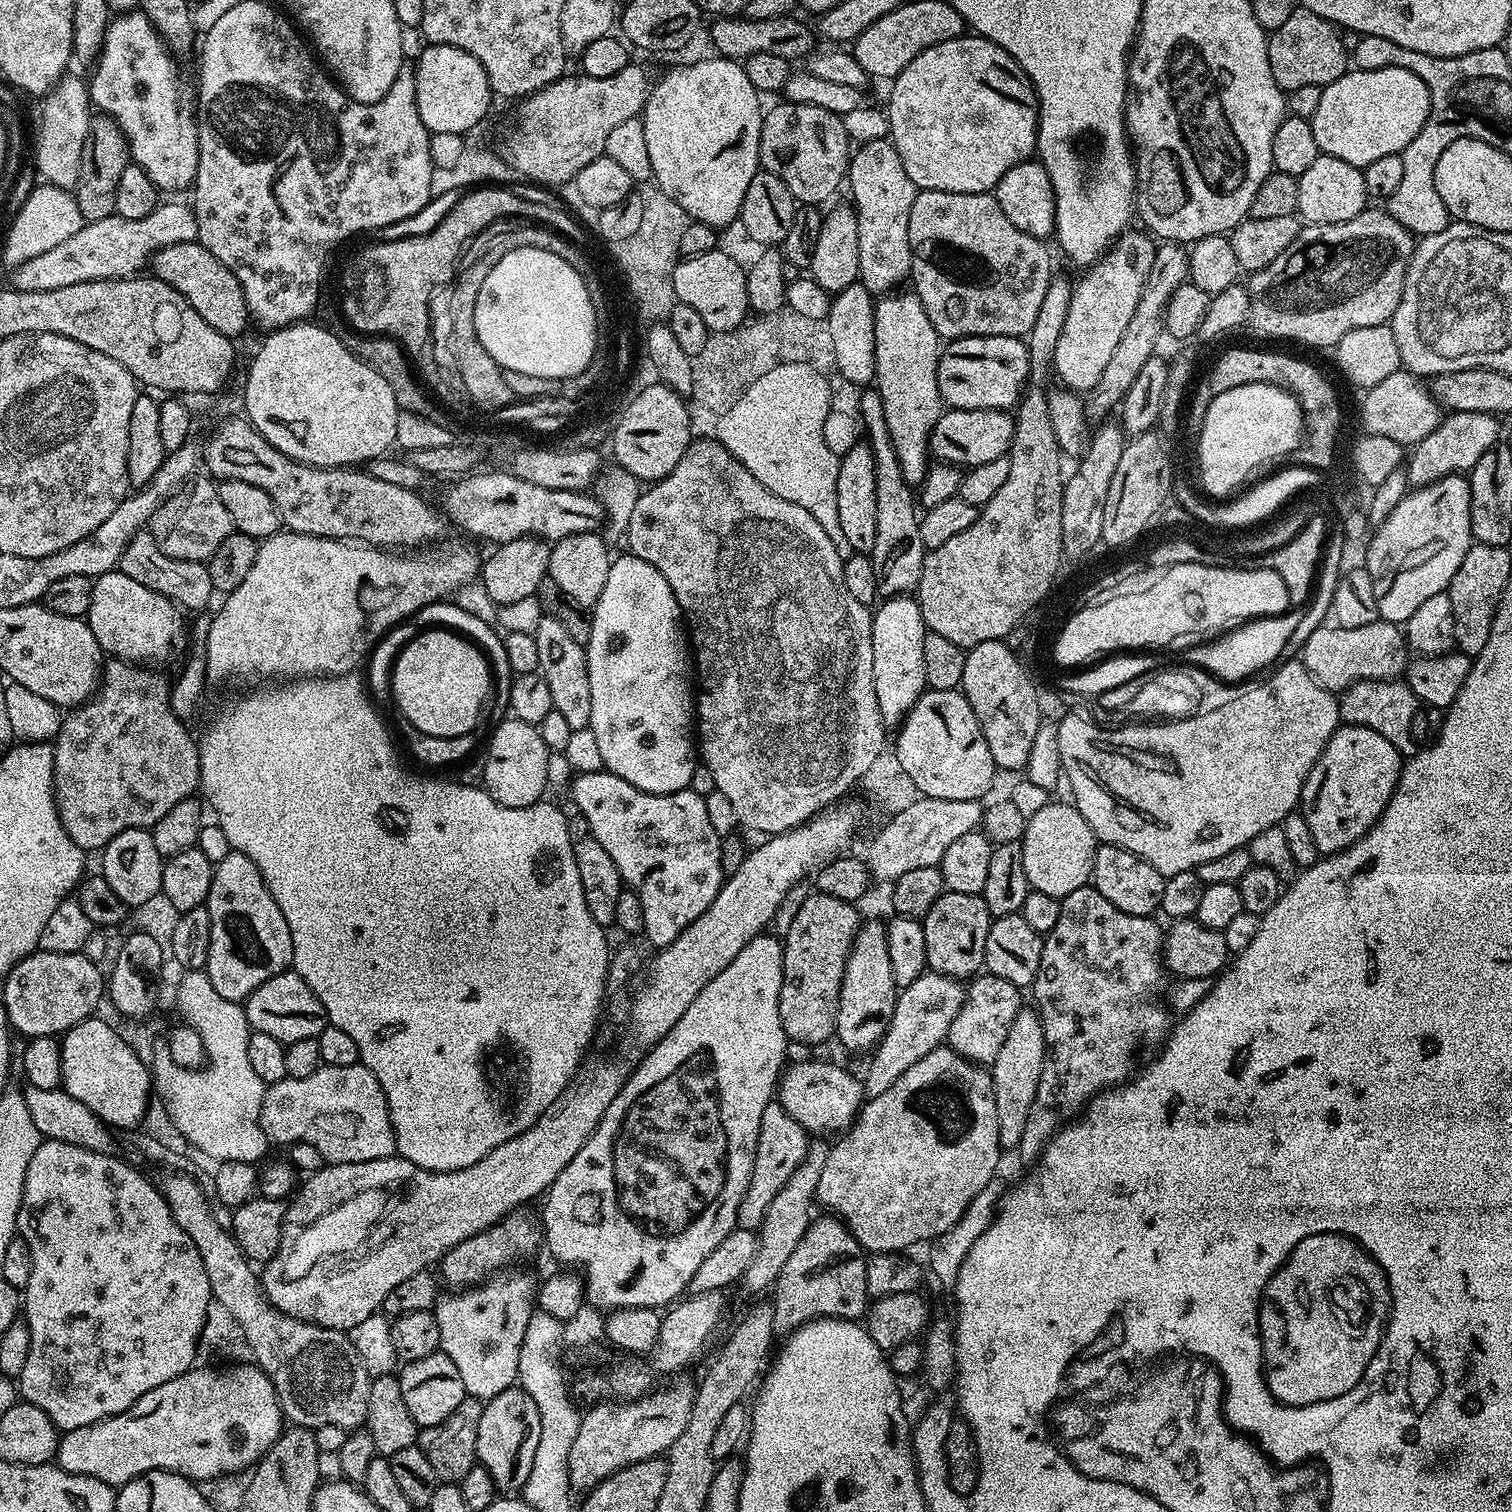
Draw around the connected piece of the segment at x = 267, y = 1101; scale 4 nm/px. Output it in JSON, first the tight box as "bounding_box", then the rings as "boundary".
{"bounding_box":[260,1062,397,1164],"boundary":[[[359,1062],[350,1066],[325,1064],[314,1070],[310,1078],[287,1075],[277,1084],[267,1085],[260,1111],[260,1125],[269,1141],[276,1143],[277,1140],[283,1146],[309,1144],[329,1164],[365,1164],[374,1158],[397,1155],[396,1135],[392,1129],[386,1094],[378,1078],[374,1078],[372,1071]]]}

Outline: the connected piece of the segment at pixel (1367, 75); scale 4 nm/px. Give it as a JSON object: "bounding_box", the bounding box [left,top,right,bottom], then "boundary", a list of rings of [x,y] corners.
{"bounding_box":[1311,66,1432,170],"boundary":[[[1387,66],[1349,70],[1332,84],[1324,85],[1320,93],[1318,110],[1314,110],[1311,119],[1314,142],[1318,142],[1323,155],[1350,162],[1355,168],[1363,170],[1377,158],[1386,158],[1386,154],[1403,152],[1406,145],[1418,134],[1418,130],[1422,130],[1422,126],[1428,121],[1431,109],[1432,103],[1426,82],[1422,82],[1422,78],[1418,78],[1418,74],[1410,70]]]}

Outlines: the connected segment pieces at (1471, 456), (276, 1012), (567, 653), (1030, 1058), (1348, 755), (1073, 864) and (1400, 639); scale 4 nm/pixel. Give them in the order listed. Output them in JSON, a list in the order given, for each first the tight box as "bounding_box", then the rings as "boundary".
[{"bounding_box":[1406,411,1501,488],"boundary":[[[1449,411],[1440,424],[1426,434],[1411,449],[1406,460],[1406,479],[1412,488],[1421,488],[1443,476],[1467,474],[1472,467],[1501,439],[1501,421],[1490,412],[1453,412]]]},{"bounding_box":[242,970,326,1045],"boundary":[[[289,970],[262,982],[258,990],[254,990],[242,1004],[248,1019],[248,1027],[252,1032],[270,1034],[270,1038],[278,1038],[282,1045],[290,1045],[302,1038],[316,1038],[326,1026],[326,1017],[322,1002],[306,986],[306,982],[295,970]]]},{"bounding_box":[535,615,591,732],"boundary":[[[541,615],[535,633],[538,642],[539,674],[546,678],[546,686],[550,686],[550,702],[552,710],[564,715],[565,721],[573,732],[591,725],[590,718],[590,674],[588,673],[588,654],[585,645],[574,642],[569,632],[558,622],[558,618]]]},{"bounding_box":[990,1007,1044,1149],"boundary":[[[1021,1007],[1014,1022],[1010,1022],[1010,1031],[1006,1034],[1006,1042],[1002,1042],[1002,1050],[998,1050],[998,1058],[990,1065],[994,1086],[994,1106],[998,1106],[998,1138],[1001,1149],[1015,1149],[1020,1143],[1022,1130],[1026,1130],[1026,1117],[1030,1115],[1030,1106],[1034,1106],[1034,1098],[1038,1094],[1038,1078],[1042,1078],[1043,1061],[1044,1035],[1040,1016],[1031,1007]]]},{"bounding_box":[1298,723,1401,854],"boundary":[[[1341,723],[1330,742],[1326,742],[1310,774],[1306,774],[1306,782],[1300,791],[1298,810],[1306,818],[1306,826],[1310,826],[1310,834],[1314,834],[1314,846],[1318,846],[1321,854],[1341,852],[1342,849],[1349,848],[1375,826],[1382,810],[1386,810],[1394,794],[1401,767],[1400,751],[1390,742],[1386,742],[1386,738],[1378,734],[1378,730]]]},{"bounding_box":[1020,802,1098,901],"boundary":[[[1049,802],[1042,806],[1042,810],[1038,810],[1038,814],[1027,817],[1024,838],[1020,841],[1022,866],[1026,866],[1029,889],[1050,894],[1059,901],[1091,881],[1098,843],[1075,803],[1067,803]]]},{"bounding_box":[1298,619,1410,694],"boundary":[[[1379,619],[1355,630],[1327,627],[1314,629],[1305,638],[1304,649],[1298,653],[1306,671],[1327,692],[1339,694],[1359,680],[1395,680],[1405,675],[1410,663],[1410,649],[1401,625]]]}]

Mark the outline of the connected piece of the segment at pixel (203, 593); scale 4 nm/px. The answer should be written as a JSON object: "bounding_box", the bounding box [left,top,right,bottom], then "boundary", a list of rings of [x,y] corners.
{"bounding_box":[118,530,214,610],"boundary":[[[148,530],[137,532],[126,546],[126,550],[122,550],[118,571],[126,574],[126,578],[134,578],[134,582],[142,582],[142,586],[162,594],[184,610],[204,608],[211,602],[212,596],[214,597],[207,563],[170,558],[162,554],[162,550],[158,550],[158,542],[154,542],[151,531]]]}

